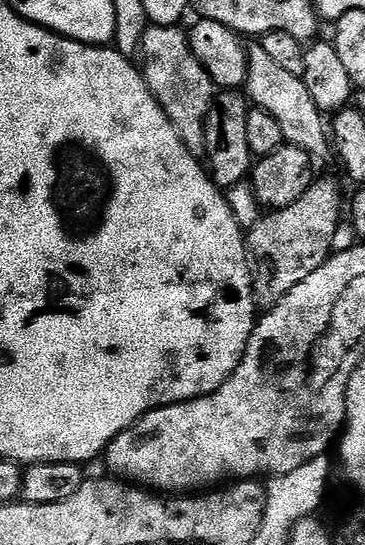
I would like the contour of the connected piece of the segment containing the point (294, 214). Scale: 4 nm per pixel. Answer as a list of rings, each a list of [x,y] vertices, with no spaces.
[[[323,178],[312,181],[311,186],[297,200],[297,204],[289,204],[289,208],[284,210],[272,210],[264,213],[259,219],[259,223],[252,230],[246,231],[245,241],[247,243],[247,252],[249,261],[253,267],[253,281],[255,283],[255,304],[259,308],[270,308],[276,306],[280,300],[305,276],[317,272],[321,264],[325,264],[327,259],[333,253],[331,245],[335,242],[335,233],[339,230],[339,213],[345,210],[345,198],[339,195],[339,186],[331,178]]]

